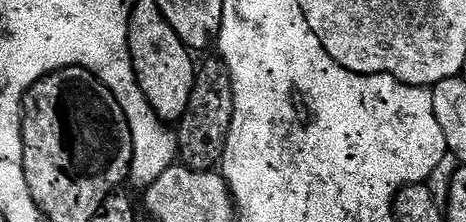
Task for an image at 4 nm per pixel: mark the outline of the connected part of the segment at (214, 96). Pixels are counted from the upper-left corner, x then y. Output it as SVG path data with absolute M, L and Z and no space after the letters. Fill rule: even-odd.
M211 45L206 48L188 47L186 54L190 56L196 76L188 104L184 106L178 126L175 128L179 158L186 167L191 167L196 171L206 171L219 164L228 140L228 130L234 113L232 78L227 67L228 55L219 45Z

